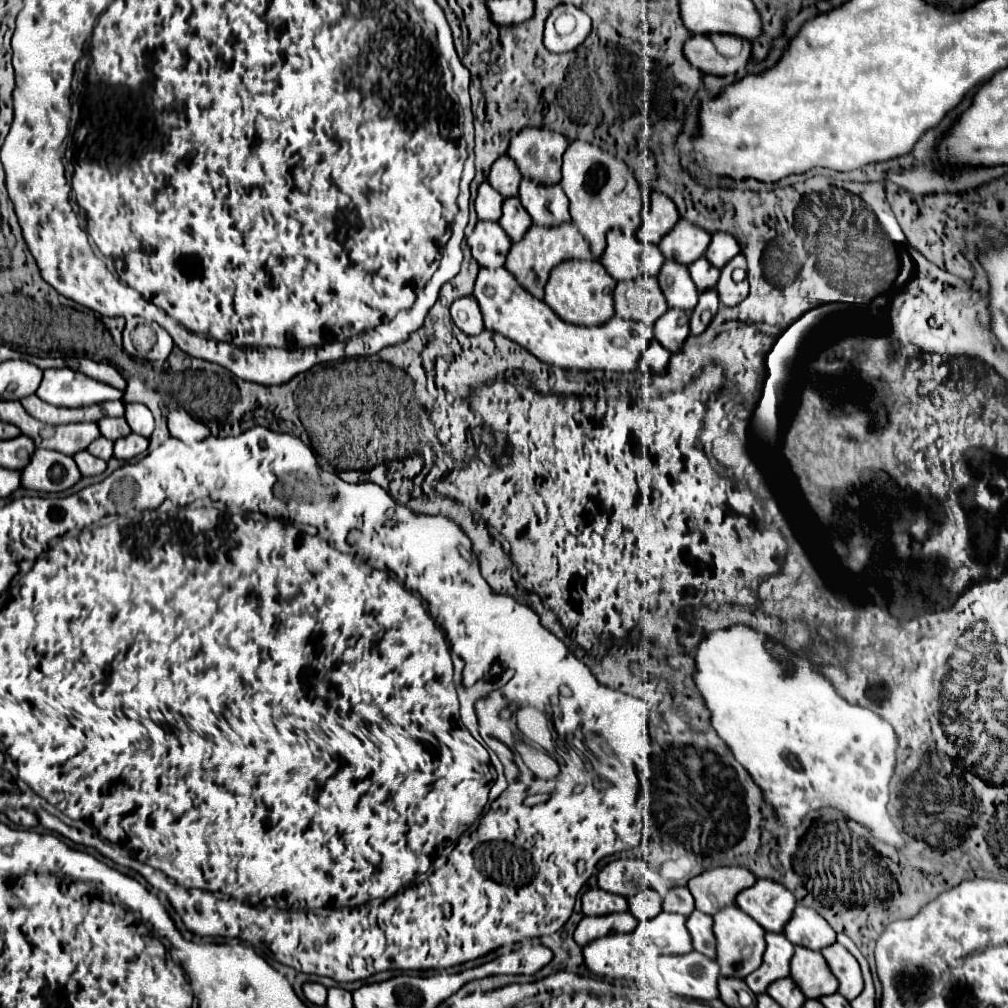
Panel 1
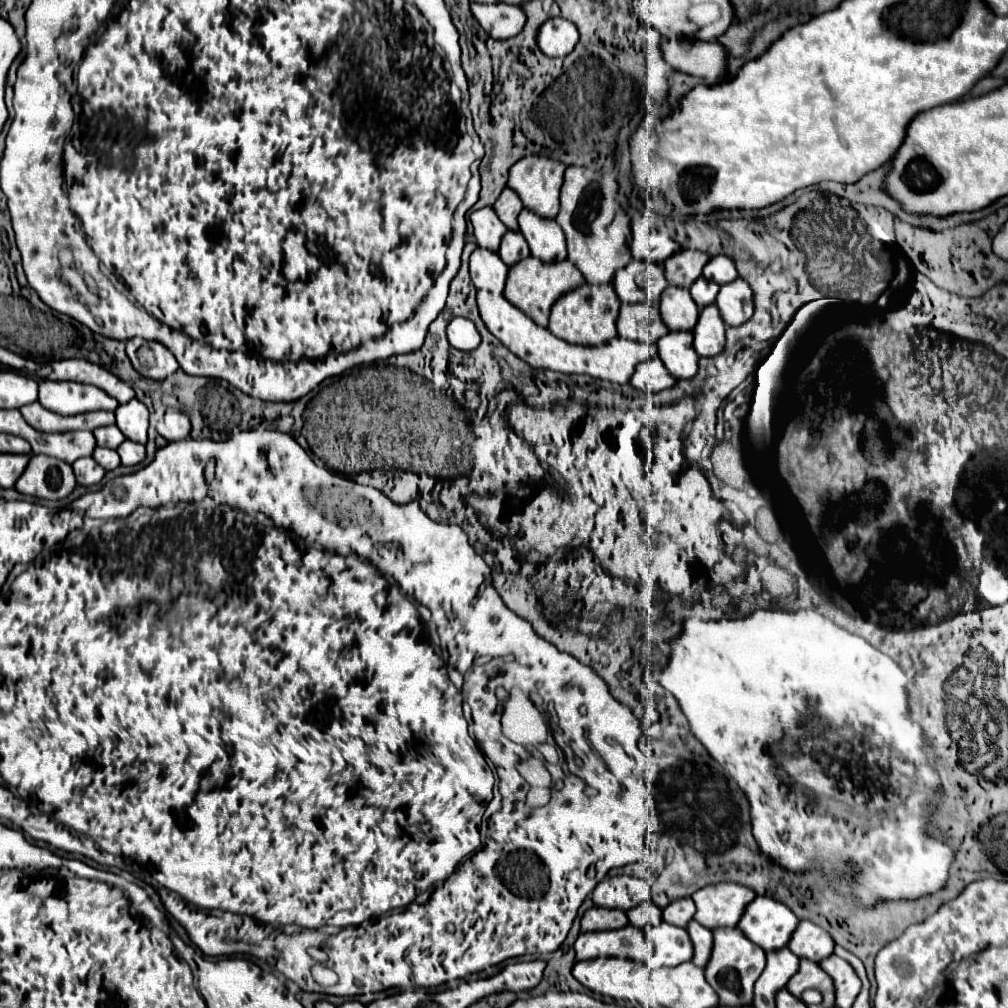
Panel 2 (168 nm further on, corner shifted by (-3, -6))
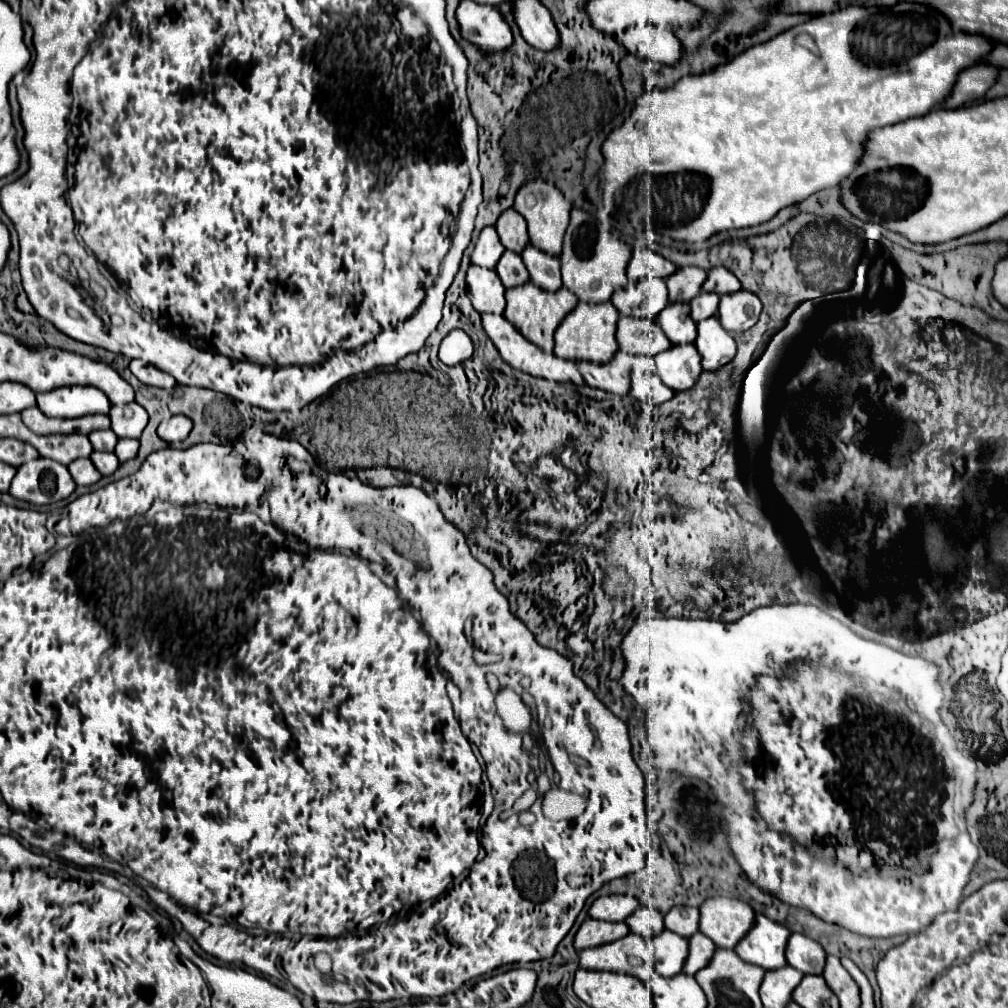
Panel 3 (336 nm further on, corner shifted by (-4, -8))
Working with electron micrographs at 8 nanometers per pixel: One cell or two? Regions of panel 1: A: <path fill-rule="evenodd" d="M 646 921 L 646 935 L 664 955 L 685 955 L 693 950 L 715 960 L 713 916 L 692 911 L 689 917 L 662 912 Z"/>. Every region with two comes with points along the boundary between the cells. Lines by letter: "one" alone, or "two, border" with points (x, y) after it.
A: two, border (687, 917), (684, 923), (693, 949)

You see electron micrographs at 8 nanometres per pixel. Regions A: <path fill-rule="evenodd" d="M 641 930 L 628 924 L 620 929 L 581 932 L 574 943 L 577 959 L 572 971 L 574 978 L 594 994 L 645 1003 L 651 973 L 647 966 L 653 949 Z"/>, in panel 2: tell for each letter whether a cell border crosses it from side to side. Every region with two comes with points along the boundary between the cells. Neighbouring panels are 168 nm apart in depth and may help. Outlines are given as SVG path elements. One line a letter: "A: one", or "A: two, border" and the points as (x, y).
A: two, border (577, 962), (597, 956), (620, 956), (648, 963)

